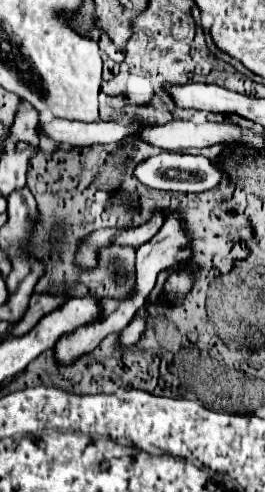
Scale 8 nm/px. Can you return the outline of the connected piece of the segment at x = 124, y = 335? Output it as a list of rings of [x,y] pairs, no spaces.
[[[142,307],[142,309],[136,313],[136,317],[130,321],[130,325],[122,329],[122,333],[120,333],[120,343],[122,343],[122,345],[134,345],[134,343],[140,339],[140,335],[144,333],[144,329],[146,329],[146,319],[148,319],[148,313],[146,313],[144,307]]]

